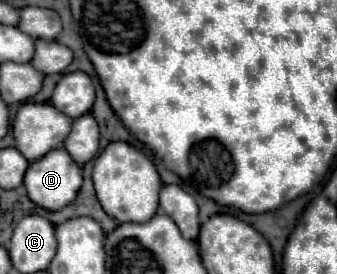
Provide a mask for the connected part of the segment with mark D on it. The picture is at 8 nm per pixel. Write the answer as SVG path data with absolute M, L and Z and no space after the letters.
M57 149L29 165L23 185L33 203L59 211L77 197L81 181L81 167L73 163L65 149Z

